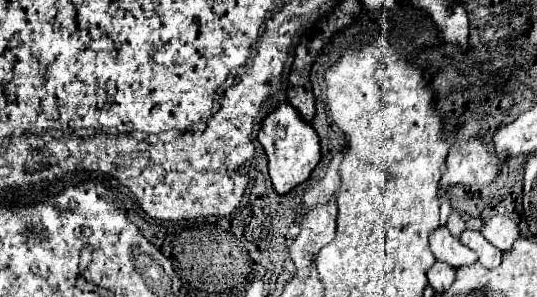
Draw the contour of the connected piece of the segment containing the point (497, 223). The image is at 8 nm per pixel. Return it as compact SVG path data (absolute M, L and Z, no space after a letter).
M495 215L495 217L491 217L485 225L483 225L483 229L481 229L481 233L485 235L485 239L487 241L491 241L493 245L497 245L501 251L505 251L505 253L509 253L511 249L513 249L513 243L519 239L519 227L517 227L517 223L513 221L513 219L509 219L509 217L503 217L503 215Z

